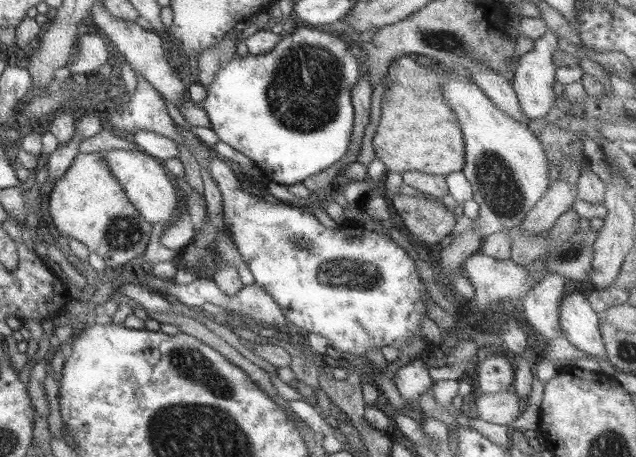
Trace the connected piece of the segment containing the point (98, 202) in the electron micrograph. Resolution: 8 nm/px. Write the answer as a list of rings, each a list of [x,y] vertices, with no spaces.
[[[79,152],[71,167],[55,181],[49,195],[49,212],[55,231],[81,241],[90,253],[100,255],[110,274],[115,274],[128,261],[143,255],[150,242],[152,225],[129,201],[123,186],[103,160],[103,153]]]

